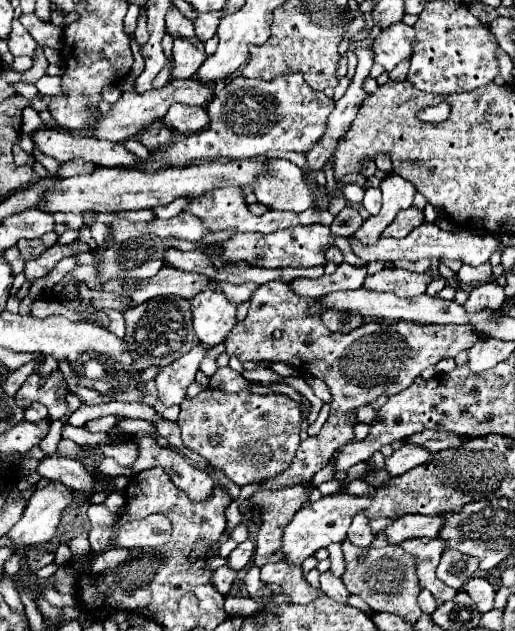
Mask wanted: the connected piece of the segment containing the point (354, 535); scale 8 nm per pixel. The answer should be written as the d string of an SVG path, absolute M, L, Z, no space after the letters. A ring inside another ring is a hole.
M354 516L352 524L350 524L350 530L348 530L348 538L360 548L370 546L372 540L374 540L374 532L370 528L370 520L366 516Z

